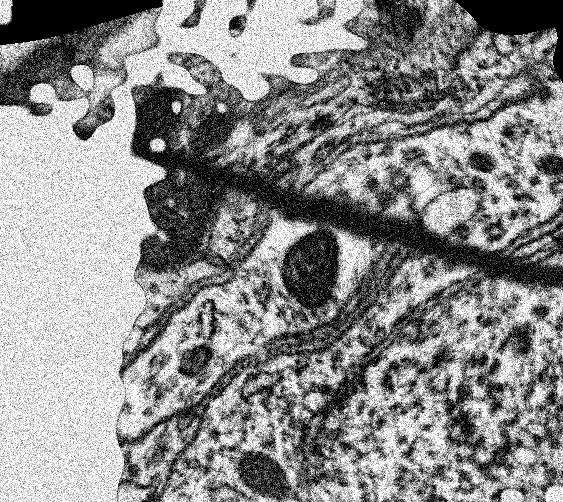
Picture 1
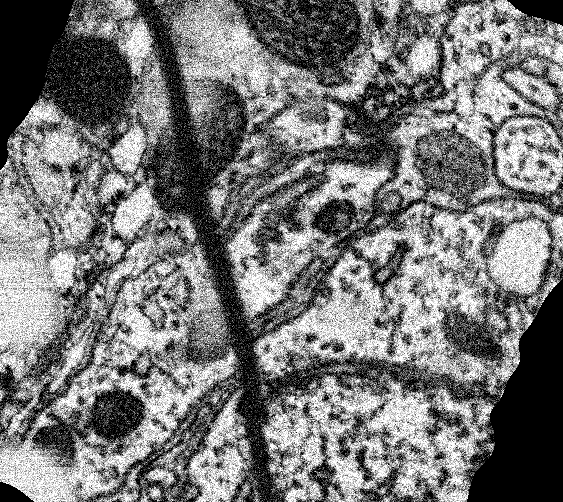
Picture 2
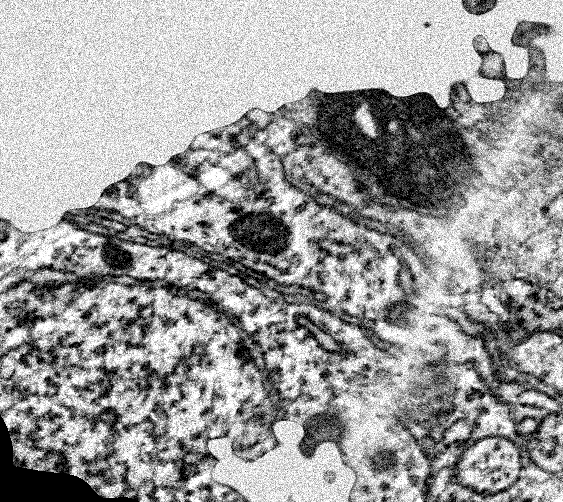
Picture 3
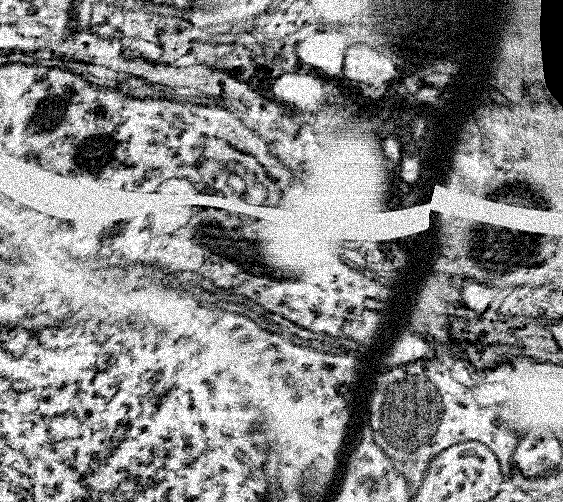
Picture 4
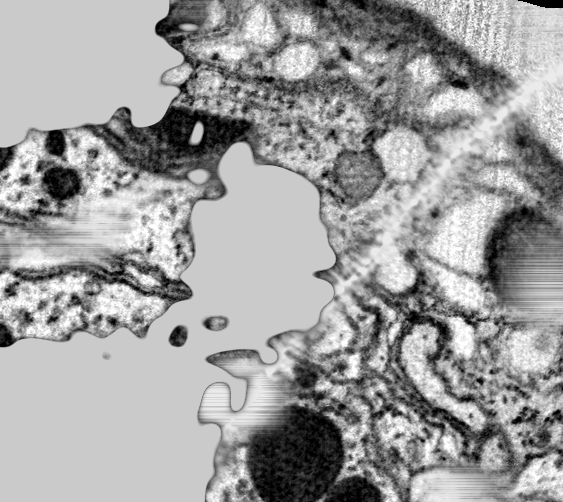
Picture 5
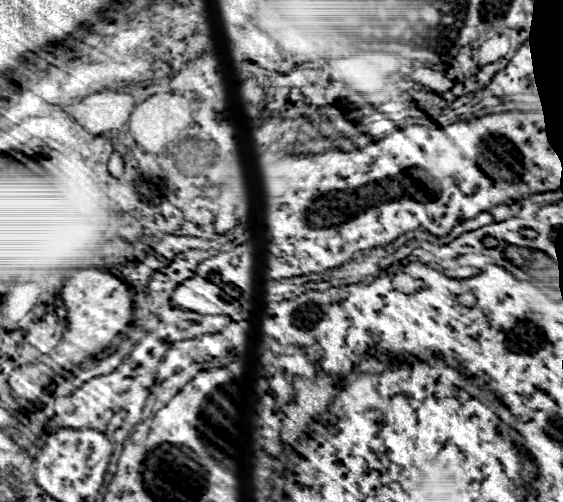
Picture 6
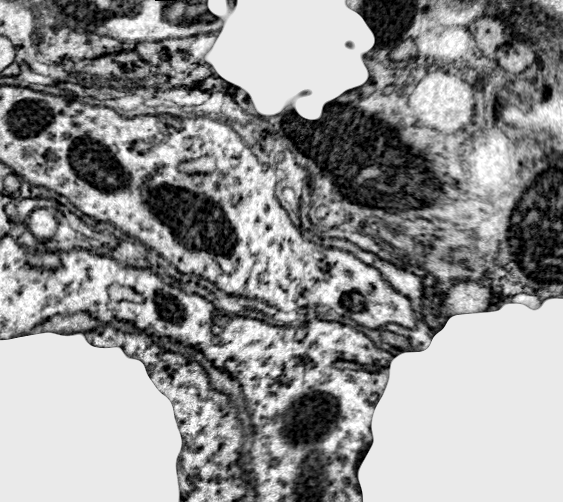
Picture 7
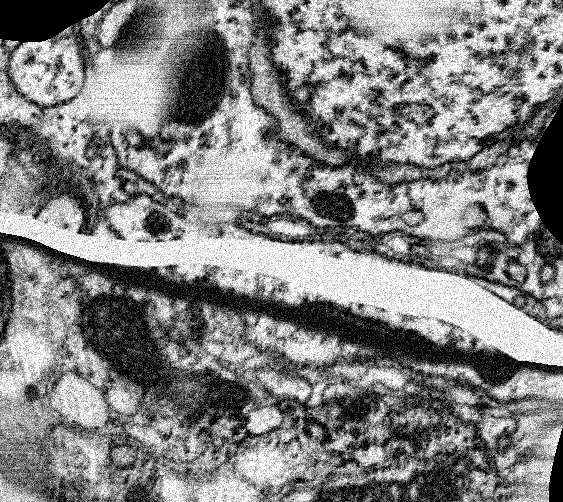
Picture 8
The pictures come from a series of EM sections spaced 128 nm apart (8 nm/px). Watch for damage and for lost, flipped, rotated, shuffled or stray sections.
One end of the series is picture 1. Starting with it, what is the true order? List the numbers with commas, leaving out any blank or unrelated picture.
1, 3, 4, 2, 7, 8, 6, 5

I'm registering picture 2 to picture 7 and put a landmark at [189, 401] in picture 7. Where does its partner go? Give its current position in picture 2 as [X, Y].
[333, 417]

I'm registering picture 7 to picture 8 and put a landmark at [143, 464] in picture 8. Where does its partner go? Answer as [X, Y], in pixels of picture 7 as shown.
[379, 49]

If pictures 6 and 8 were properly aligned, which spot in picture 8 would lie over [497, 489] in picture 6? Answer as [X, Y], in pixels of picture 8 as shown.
[535, 34]

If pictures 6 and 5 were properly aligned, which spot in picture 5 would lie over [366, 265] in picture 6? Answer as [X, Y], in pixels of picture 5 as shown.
[128, 267]

